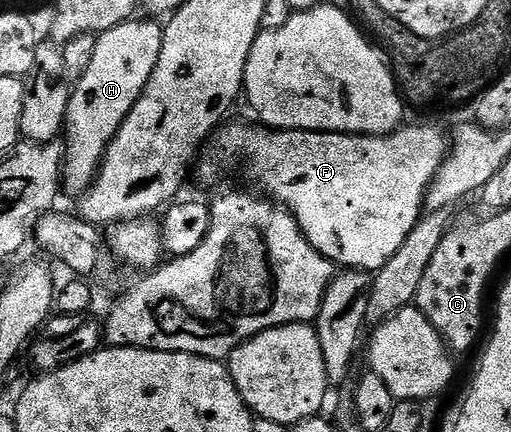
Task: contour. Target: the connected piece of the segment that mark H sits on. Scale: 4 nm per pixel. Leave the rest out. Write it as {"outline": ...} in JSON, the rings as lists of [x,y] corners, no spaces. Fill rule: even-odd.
{"outline":[[[141,18],[128,19],[109,31],[100,32],[91,62],[72,84],[63,128],[65,164],[61,167],[61,186],[64,194],[80,197],[92,187],[101,169],[105,150],[119,133],[135,101],[139,101],[147,81],[151,81],[155,61],[159,61],[163,27],[152,18]]]}

